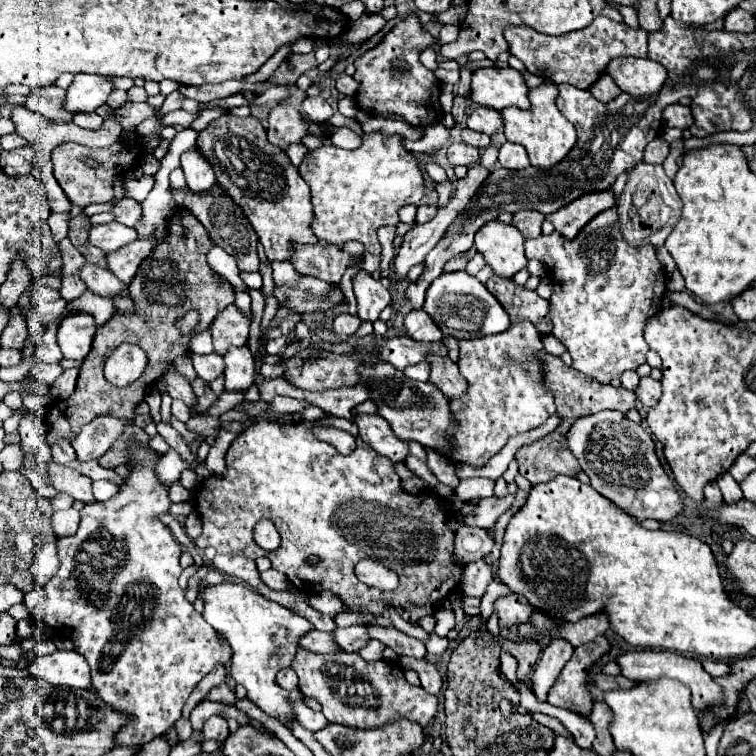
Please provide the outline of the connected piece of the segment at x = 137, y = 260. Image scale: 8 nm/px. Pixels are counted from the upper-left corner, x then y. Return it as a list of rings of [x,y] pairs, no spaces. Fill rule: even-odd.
[[[149,237],[149,239],[135,239],[133,243],[127,243],[121,249],[117,249],[117,251],[113,251],[113,253],[107,255],[109,269],[123,283],[129,283],[135,277],[137,267],[141,265],[141,261],[151,255],[153,247],[155,247],[153,237]]]

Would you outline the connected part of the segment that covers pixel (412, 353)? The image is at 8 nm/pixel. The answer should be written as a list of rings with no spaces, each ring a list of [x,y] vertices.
[[[395,337],[395,339],[389,339],[381,345],[381,359],[395,365],[395,369],[403,371],[407,369],[409,365],[415,365],[415,363],[421,363],[431,351],[439,353],[439,357],[447,357],[449,349],[437,341],[437,343],[419,343],[419,341],[413,341],[411,337]]]

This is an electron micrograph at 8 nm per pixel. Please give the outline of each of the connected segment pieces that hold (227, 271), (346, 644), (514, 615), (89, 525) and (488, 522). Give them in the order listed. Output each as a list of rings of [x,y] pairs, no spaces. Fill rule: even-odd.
[[[213,245],[207,253],[207,259],[209,259],[209,265],[227,281],[231,283],[231,287],[235,291],[249,291],[249,287],[243,283],[243,279],[239,277],[239,271],[237,271],[237,263],[235,259],[229,257],[229,253],[225,253],[219,245]]]
[[[353,625],[353,627],[347,627],[347,629],[335,629],[333,639],[347,653],[361,651],[371,641],[369,625]]]
[[[507,595],[507,597],[499,597],[495,601],[495,609],[499,613],[499,623],[501,627],[513,627],[513,625],[521,625],[525,621],[529,621],[533,609],[529,605],[529,601],[525,597],[517,597],[517,595]]]
[[[135,439],[129,443],[129,473],[119,485],[119,491],[107,501],[85,503],[79,511],[81,521],[77,533],[57,539],[61,567],[45,585],[47,597],[35,613],[45,619],[55,633],[71,639],[75,651],[89,661],[93,689],[97,689],[99,697],[113,709],[135,715],[135,721],[117,733],[117,745],[145,745],[165,735],[167,729],[175,725],[195,685],[213,671],[217,663],[227,665],[231,661],[231,645],[207,625],[179,587],[179,575],[183,571],[179,563],[181,545],[159,519],[159,515],[169,513],[173,505],[169,485],[161,483],[155,473],[161,455]]]
[[[505,495],[505,497],[487,497],[487,499],[481,499],[479,505],[475,507],[473,515],[465,517],[463,521],[471,527],[485,527],[485,529],[491,529],[493,523],[497,521],[497,517],[501,517],[505,511],[511,509],[515,501],[515,495]]]

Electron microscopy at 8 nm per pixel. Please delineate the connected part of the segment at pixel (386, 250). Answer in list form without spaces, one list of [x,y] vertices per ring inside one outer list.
[[[385,225],[377,229],[377,237],[381,243],[381,263],[380,272],[388,269],[393,261],[395,249],[393,249],[393,237],[395,237],[395,227],[393,225]]]

